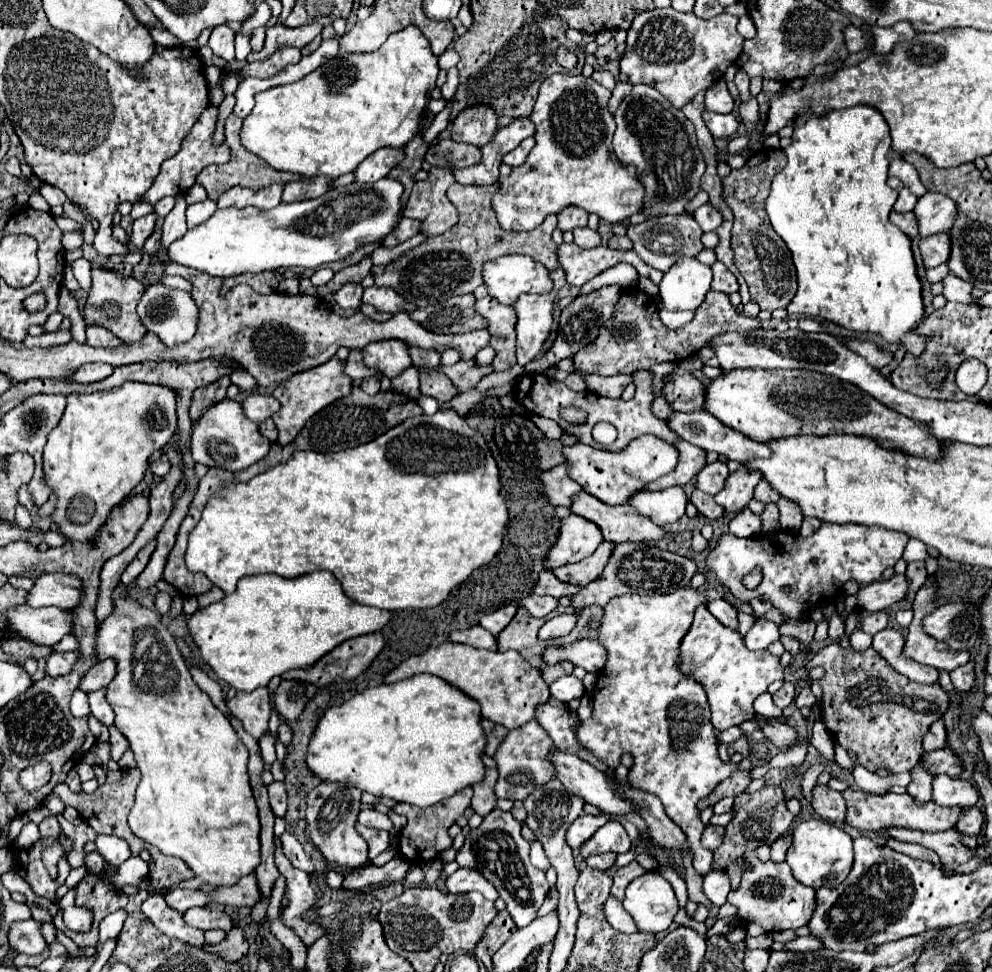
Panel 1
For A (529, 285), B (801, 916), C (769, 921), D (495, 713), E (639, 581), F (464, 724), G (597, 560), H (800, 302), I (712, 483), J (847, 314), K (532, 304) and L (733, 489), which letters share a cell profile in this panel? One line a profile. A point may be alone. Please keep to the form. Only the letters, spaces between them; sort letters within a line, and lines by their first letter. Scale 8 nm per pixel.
A
B C
D
E
F
G
H J
I
K
L

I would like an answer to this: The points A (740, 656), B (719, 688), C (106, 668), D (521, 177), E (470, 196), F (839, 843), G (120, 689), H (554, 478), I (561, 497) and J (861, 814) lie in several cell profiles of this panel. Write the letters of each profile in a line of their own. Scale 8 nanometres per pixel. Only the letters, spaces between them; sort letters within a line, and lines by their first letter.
A B
C
D
E
F
G
H I
J

